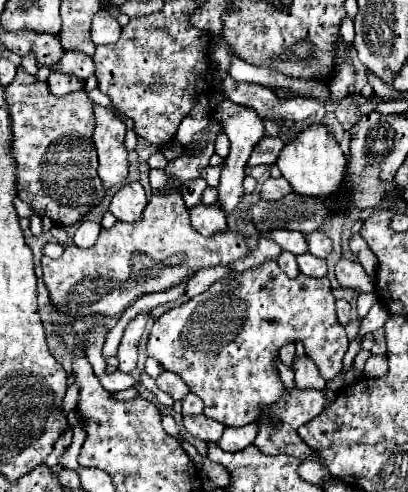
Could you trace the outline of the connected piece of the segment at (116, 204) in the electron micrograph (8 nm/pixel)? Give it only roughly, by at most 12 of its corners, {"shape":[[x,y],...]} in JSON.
{"shape":[[139,182],[125,184],[109,212],[123,222],[137,222],[147,204]]}

